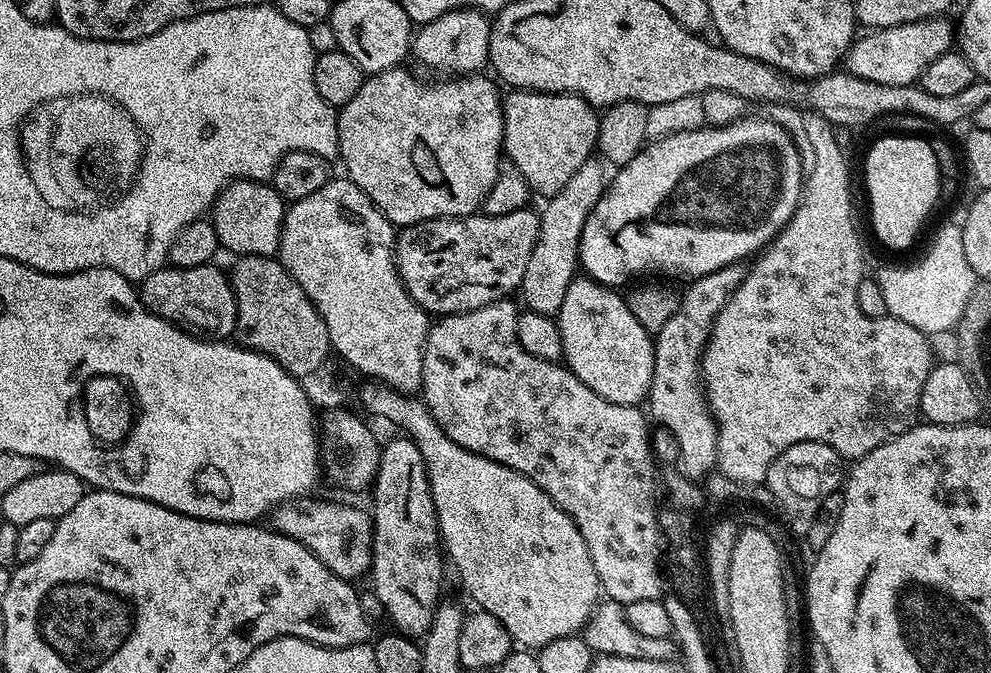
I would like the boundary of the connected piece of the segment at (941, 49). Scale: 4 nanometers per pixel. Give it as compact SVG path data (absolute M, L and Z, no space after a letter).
M947 15L932 16L928 20L877 28L864 34L868 36L861 35L846 53L847 71L860 80L869 80L886 86L916 84L926 66L930 66L934 58L946 54L953 47L954 24L948 19Z

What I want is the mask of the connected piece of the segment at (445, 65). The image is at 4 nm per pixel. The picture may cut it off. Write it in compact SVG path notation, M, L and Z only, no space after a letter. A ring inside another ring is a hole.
M455 8L434 18L434 22L419 25L415 29L410 52L422 67L441 72L441 77L470 76L479 73L483 69L480 67L488 64L491 29L489 17L477 8Z

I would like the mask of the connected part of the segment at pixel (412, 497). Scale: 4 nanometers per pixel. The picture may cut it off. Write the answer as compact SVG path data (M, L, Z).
M397 435L397 440L392 440L387 445L386 443L380 450L380 465L376 471L376 479L371 485L370 493L372 492L372 508L370 507L370 515L372 517L372 566L370 569L370 577L372 576L372 584L370 584L371 591L375 592L378 602L382 602L384 607L385 617L390 621L397 633L403 634L409 638L423 637L424 633L428 631L430 622L434 618L434 610L437 604L441 603L442 596L440 596L440 583L444 580L444 564L446 568L446 560L442 555L442 541L440 538L440 527L438 526L438 518L434 510L434 502L430 494L430 486L428 485L428 475L426 474L426 466L422 454L418 450L415 442L408 439L407 436Z

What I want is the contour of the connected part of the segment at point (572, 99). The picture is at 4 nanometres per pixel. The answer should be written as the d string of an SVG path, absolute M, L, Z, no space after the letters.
M512 90L507 94L509 96L505 95L502 100L504 105L503 155L510 162L514 162L518 170L522 170L522 178L526 178L529 189L535 195L537 192L541 198L547 198L558 194L558 190L562 190L562 186L570 182L578 166L582 166L582 162L586 162L586 158L590 158L597 151L596 139L600 129L600 116L597 109L582 97L563 92Z

